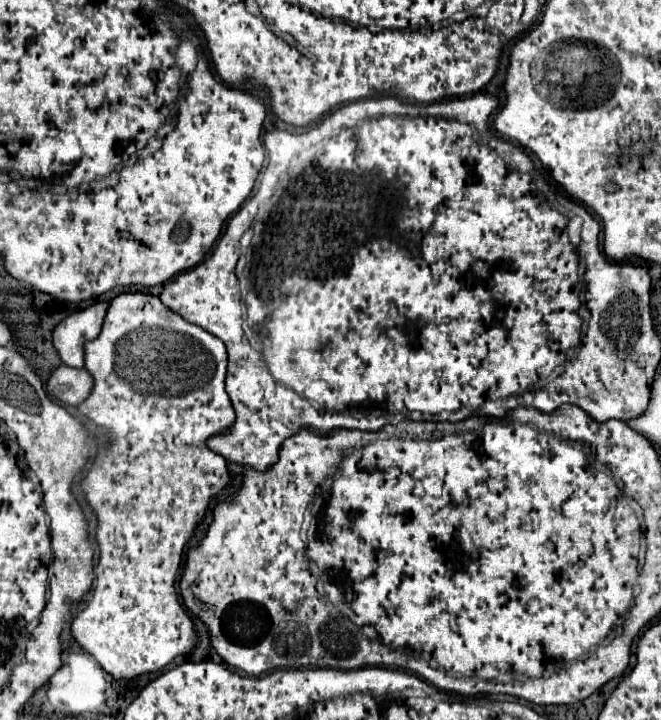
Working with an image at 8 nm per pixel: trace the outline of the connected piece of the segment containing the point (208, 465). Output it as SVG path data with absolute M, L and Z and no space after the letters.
M120 294L110 302L100 336L86 344L86 370L94 376L94 392L78 410L96 430L105 430L108 441L97 451L83 482L87 502L98 515L95 541L100 545L100 560L94 596L74 618L72 636L108 674L134 678L158 672L178 654L194 648L194 626L176 598L174 578L184 546L208 510L210 498L228 484L226 460L206 446L206 438L222 432L234 418L224 390L226 346L170 312L158 296Z

